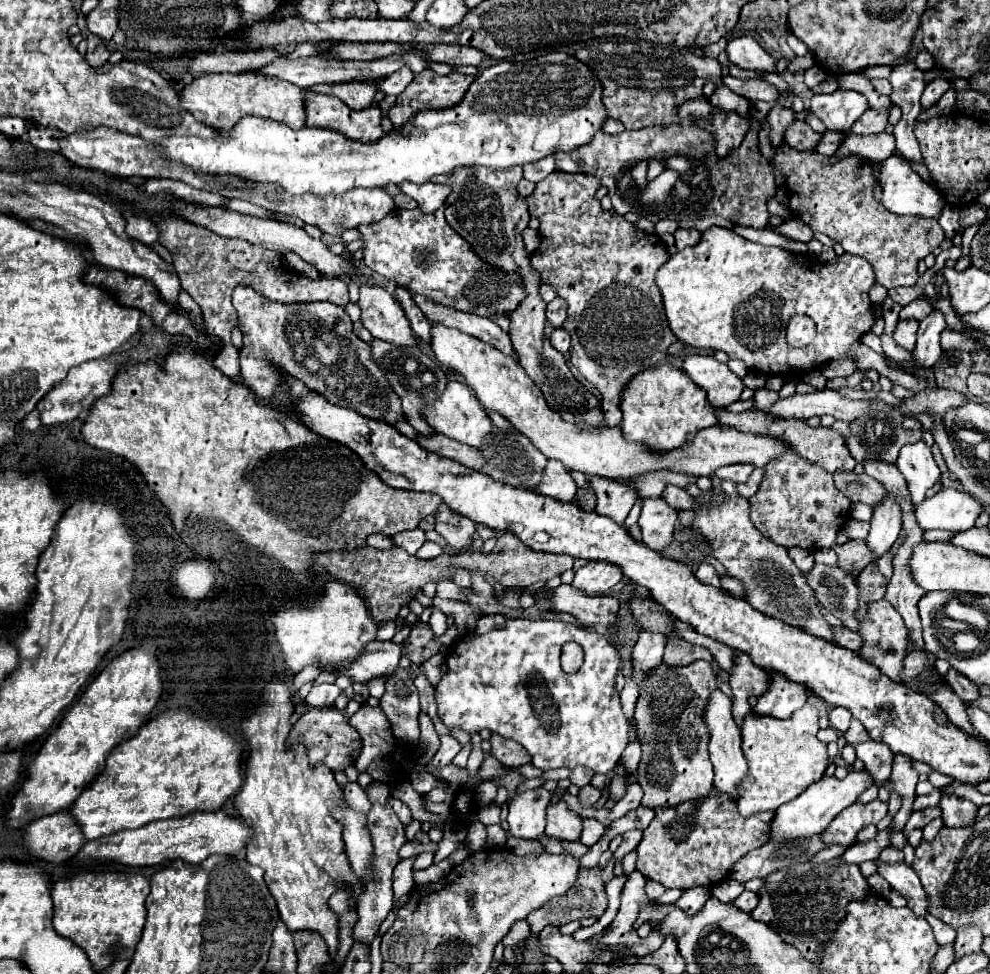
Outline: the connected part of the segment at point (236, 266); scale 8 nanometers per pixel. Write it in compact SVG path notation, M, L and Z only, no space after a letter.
M176 217L156 219L156 225L160 229L160 243L172 253L174 267L182 281L182 289L186 289L188 295L202 307L208 335L222 337L224 341L224 347L214 355L212 363L230 379L236 379L240 375L238 349L230 343L230 331L236 325L236 313L232 307L234 287L238 285L254 287L258 293L266 295L266 299L280 301L280 303L330 301L342 307L348 305L348 287L342 279L328 279L328 277L308 279L294 271L290 271L290 279L288 279L288 271L284 267L280 253L252 245L242 239L222 237L202 225L194 225Z

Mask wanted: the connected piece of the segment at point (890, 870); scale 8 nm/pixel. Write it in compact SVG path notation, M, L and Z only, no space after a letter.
M876 861L878 873L892 885L894 891L898 891L902 897L906 897L908 907L914 911L916 917L928 915L928 897L922 889L922 883L912 867L906 863L882 863Z

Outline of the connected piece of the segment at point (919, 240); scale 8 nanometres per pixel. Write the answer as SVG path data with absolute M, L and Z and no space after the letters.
M786 141L774 147L770 165L786 177L786 189L792 193L792 217L840 243L846 253L870 261L876 283L886 289L914 285L918 279L918 261L944 241L944 231L938 221L926 217L898 217L886 211L884 205L874 199L876 177L872 161L866 157L848 155L834 165L828 161L830 159L822 157L818 151L802 153L790 149Z

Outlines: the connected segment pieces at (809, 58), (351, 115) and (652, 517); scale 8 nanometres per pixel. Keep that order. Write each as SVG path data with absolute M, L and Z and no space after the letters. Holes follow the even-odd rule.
M808 53L806 57L794 57L792 61L790 61L790 65L788 65L788 71L794 71L794 67L806 71L806 69L810 69L810 67L814 65L814 55ZM792 61L794 61L794 65L792 65Z
M306 89L304 105L306 105L306 125L316 127L332 127L356 141L376 141L384 135L380 125L380 107L378 101L384 95L376 95L376 103L368 109L354 111L346 107L340 99L330 95L320 95Z
M642 497L642 513L638 519L642 541L662 553L666 545L672 541L674 523L678 517L678 511L670 507L662 497Z

